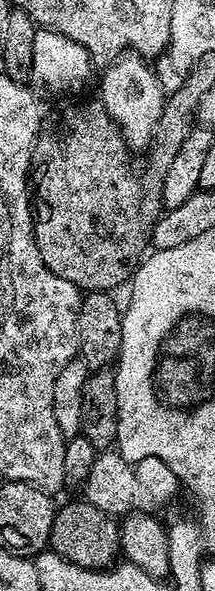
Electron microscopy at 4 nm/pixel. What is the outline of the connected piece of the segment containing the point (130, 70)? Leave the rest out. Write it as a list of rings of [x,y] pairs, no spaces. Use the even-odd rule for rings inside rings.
[[[121,55],[103,70],[98,99],[104,104],[108,118],[119,127],[125,142],[133,150],[149,148],[156,124],[164,114],[166,89],[160,86],[156,73],[149,62],[139,55]],[[136,148],[136,149],[135,149]]]

